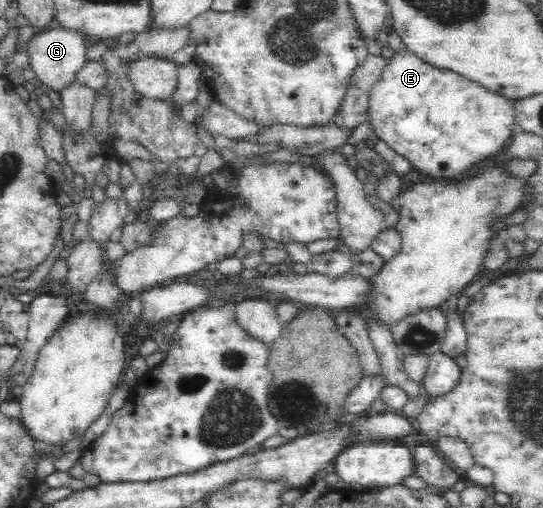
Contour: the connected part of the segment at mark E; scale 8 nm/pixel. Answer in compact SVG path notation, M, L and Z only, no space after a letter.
M409 49L395 51L368 95L368 119L376 139L409 159L415 175L453 179L473 165L495 156L512 137L516 125L513 101L449 69L427 63Z

